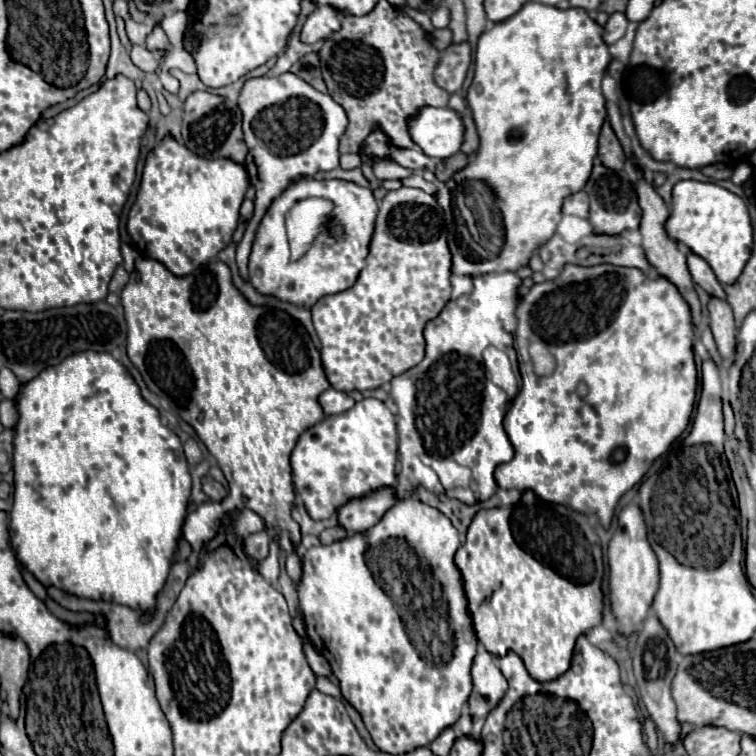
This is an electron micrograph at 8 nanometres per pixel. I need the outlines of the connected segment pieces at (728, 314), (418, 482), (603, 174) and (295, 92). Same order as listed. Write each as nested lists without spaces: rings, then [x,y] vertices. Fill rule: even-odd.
[[[709,298],[709,316],[711,316],[711,332],[715,338],[715,344],[721,352],[723,358],[733,358],[735,352],[735,322],[733,322],[733,312],[727,300]]]
[[[499,272],[499,274],[487,274],[475,278],[473,292],[456,300],[450,298],[445,308],[441,310],[441,314],[425,326],[425,340],[427,340],[425,358],[415,368],[409,368],[407,372],[391,380],[391,396],[399,408],[397,412],[397,432],[399,432],[399,452],[401,452],[401,478],[397,484],[399,498],[403,498],[407,492],[411,492],[417,486],[425,486],[433,494],[441,494],[441,486],[431,486],[431,468],[427,468],[419,460],[419,452],[435,452],[441,456],[449,456],[463,466],[469,466],[473,472],[471,492],[475,494],[477,502],[485,502],[495,494],[497,484],[493,478],[493,470],[497,468],[497,464],[509,462],[513,458],[513,446],[503,430],[503,416],[513,398],[509,398],[499,386],[491,382],[487,372],[487,360],[483,372],[481,352],[485,350],[487,354],[491,354],[489,348],[503,350],[511,362],[511,370],[519,382],[520,389],[519,366],[516,352],[513,350],[513,332],[517,328],[515,308],[519,304],[519,286],[521,286],[521,278],[515,272]]]
[[[595,160],[591,178],[585,184],[585,192],[591,200],[589,220],[593,222],[593,226],[597,228],[599,234],[621,234],[627,228],[639,228],[641,208],[637,204],[635,184],[633,184],[633,180],[629,178],[629,174],[625,170],[613,172],[613,170],[605,168],[599,160]]]
[[[285,72],[275,78],[261,76],[247,80],[239,92],[237,104],[243,112],[243,134],[249,146],[245,168],[257,192],[255,214],[237,246],[239,276],[247,282],[249,248],[253,244],[257,224],[265,214],[265,208],[269,208],[269,200],[279,196],[289,186],[289,180],[315,176],[321,170],[333,170],[339,166],[339,138],[347,128],[347,116],[329,94],[317,92],[293,72]]]

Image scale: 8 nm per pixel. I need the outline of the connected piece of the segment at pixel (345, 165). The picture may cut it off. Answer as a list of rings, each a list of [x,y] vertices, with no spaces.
[[[343,154],[340,156],[340,167],[345,170],[360,167],[363,172],[363,162],[359,154]]]

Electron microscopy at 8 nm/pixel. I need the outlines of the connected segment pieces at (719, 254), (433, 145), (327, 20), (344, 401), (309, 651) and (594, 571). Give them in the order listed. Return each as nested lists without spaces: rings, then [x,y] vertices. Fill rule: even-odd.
[[[677,182],[673,188],[671,216],[665,228],[673,240],[683,242],[691,248],[691,252],[707,260],[721,284],[733,284],[741,276],[747,260],[751,258],[753,226],[747,206],[737,194],[713,182]]]
[[[423,106],[407,126],[411,140],[431,158],[449,158],[461,150],[463,124],[451,108]]]
[[[317,6],[305,20],[303,28],[301,28],[301,42],[305,44],[313,44],[319,40],[329,38],[333,32],[337,32],[337,28],[341,28],[341,16],[337,16],[337,12],[333,12],[333,8],[321,8]]]
[[[329,388],[319,396],[319,404],[331,416],[331,414],[341,414],[341,412],[353,408],[355,400],[347,392],[339,392],[335,388]]]
[[[303,640],[303,652],[305,652],[305,658],[307,658],[311,670],[313,670],[317,676],[329,676],[329,674],[331,674],[331,668],[329,668],[327,660],[309,644],[309,640]]]
[[[533,502],[533,504],[515,504],[513,508],[491,508],[491,510],[479,510],[475,520],[469,526],[467,532],[467,540],[465,544],[457,550],[455,562],[457,568],[463,574],[463,582],[465,582],[465,594],[469,596],[469,612],[473,616],[473,626],[475,626],[475,634],[479,638],[479,642],[487,648],[487,652],[491,652],[493,656],[505,656],[505,652],[515,652],[529,676],[537,682],[549,682],[555,680],[557,676],[565,674],[569,664],[571,664],[571,654],[573,654],[573,646],[575,640],[581,634],[589,634],[595,626],[601,624],[603,618],[603,590],[601,590],[601,582],[603,582],[603,554],[599,548],[599,540],[591,534],[587,534],[585,530],[593,530],[587,524],[587,516],[581,516],[579,512],[573,512],[571,508],[565,508],[561,504],[551,504],[551,502]]]

